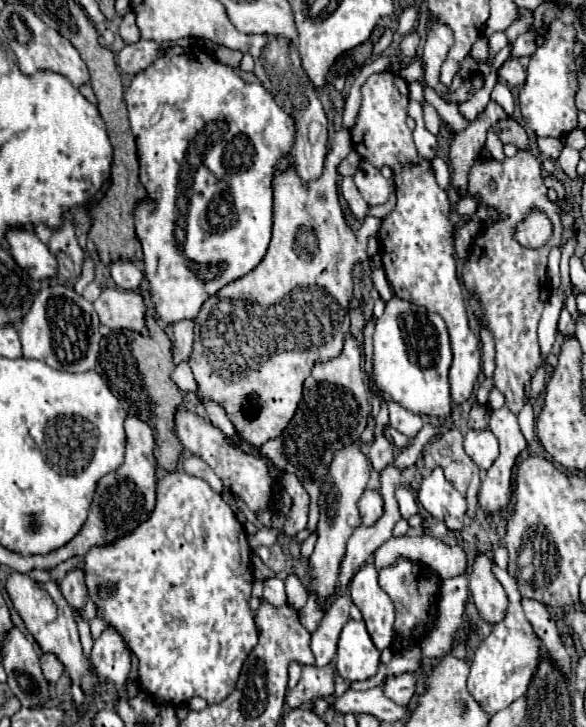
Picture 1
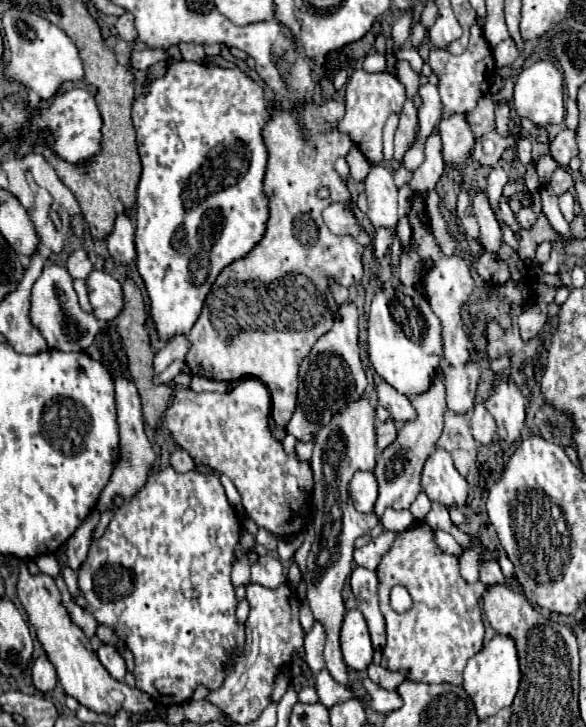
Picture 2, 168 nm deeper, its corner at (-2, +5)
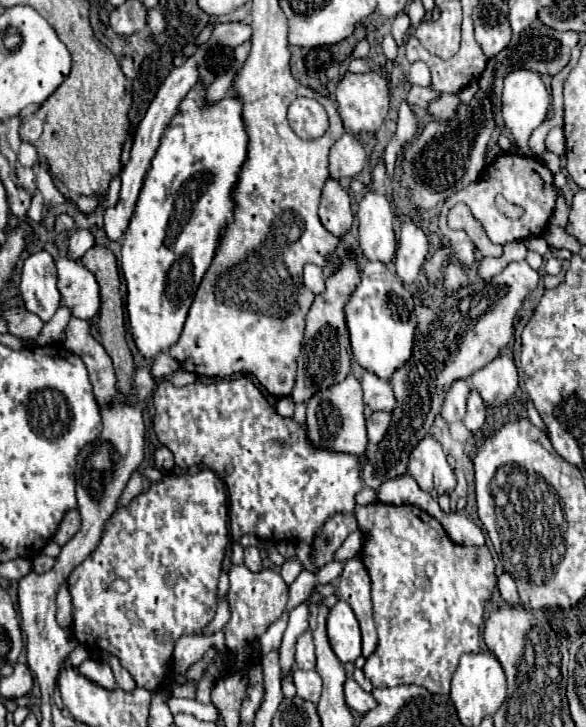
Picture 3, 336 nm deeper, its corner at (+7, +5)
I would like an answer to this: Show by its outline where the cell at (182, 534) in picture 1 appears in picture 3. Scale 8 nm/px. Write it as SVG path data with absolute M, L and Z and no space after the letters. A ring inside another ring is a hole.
M211 470L183 476L165 474L161 482L151 484L147 494L139 494L127 506L117 508L95 552L71 572L71 630L75 640L85 648L95 644L117 656L139 688L157 690L169 670L173 640L183 634L199 634L215 616L217 582L227 542L227 492L223 480ZM167 634L171 638L161 642L161 636Z

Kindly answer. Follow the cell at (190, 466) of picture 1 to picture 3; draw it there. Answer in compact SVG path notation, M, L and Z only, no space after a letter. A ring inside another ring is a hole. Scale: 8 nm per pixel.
M161 446L161 448L157 448L155 450L155 454L153 454L153 458L155 458L155 468L157 470L161 470L163 474L167 474L167 472L171 472L173 470L173 454L171 454L171 450L169 448L165 448L165 446Z

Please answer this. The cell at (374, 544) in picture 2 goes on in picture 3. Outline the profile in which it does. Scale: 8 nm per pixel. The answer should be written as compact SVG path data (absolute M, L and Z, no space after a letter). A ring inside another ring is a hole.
M327 562L317 572L317 582L319 584L329 584L329 582L333 582L341 574L341 570L343 570L343 562Z

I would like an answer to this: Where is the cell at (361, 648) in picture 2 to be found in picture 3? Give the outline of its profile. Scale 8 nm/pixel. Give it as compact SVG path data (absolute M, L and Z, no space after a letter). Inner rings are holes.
M337 600L337 604L329 610L329 618L327 618L327 636L329 636L329 644L333 648L333 652L337 654L337 658L341 662L355 662L361 656L361 632L359 632L359 624L357 618L351 610L351 606L345 600Z

